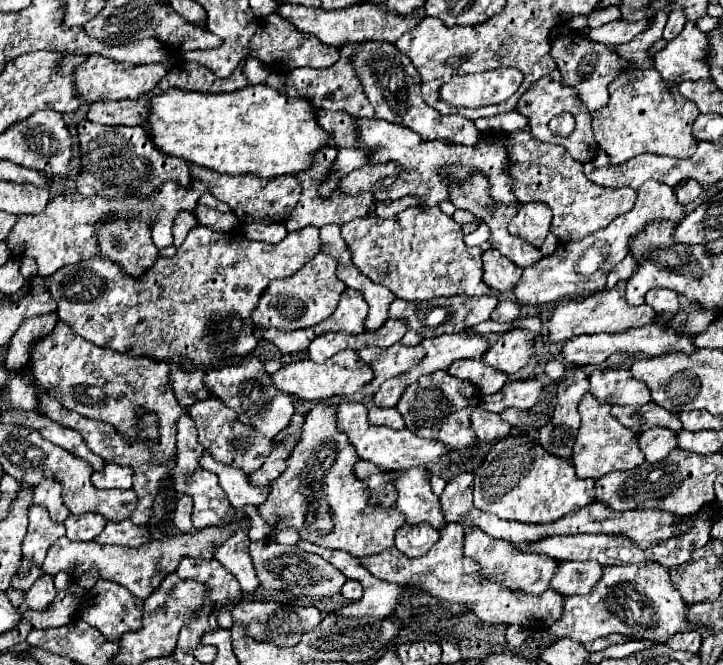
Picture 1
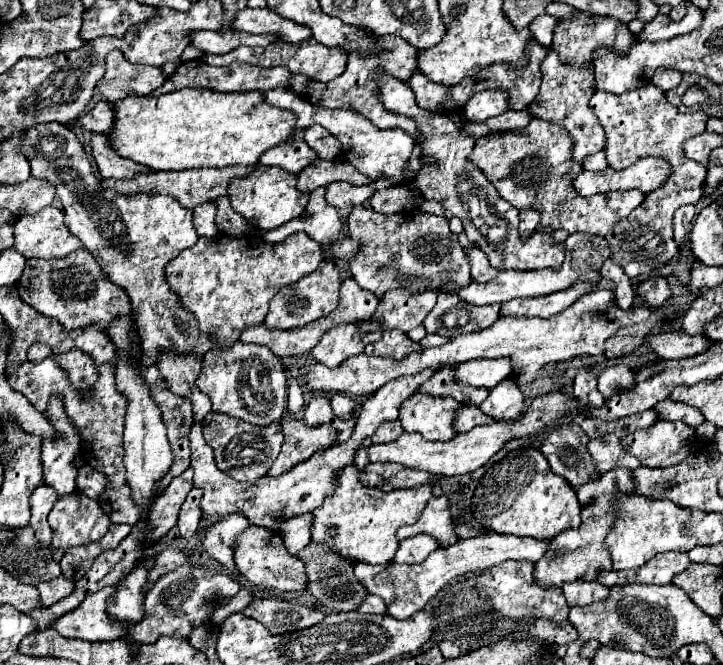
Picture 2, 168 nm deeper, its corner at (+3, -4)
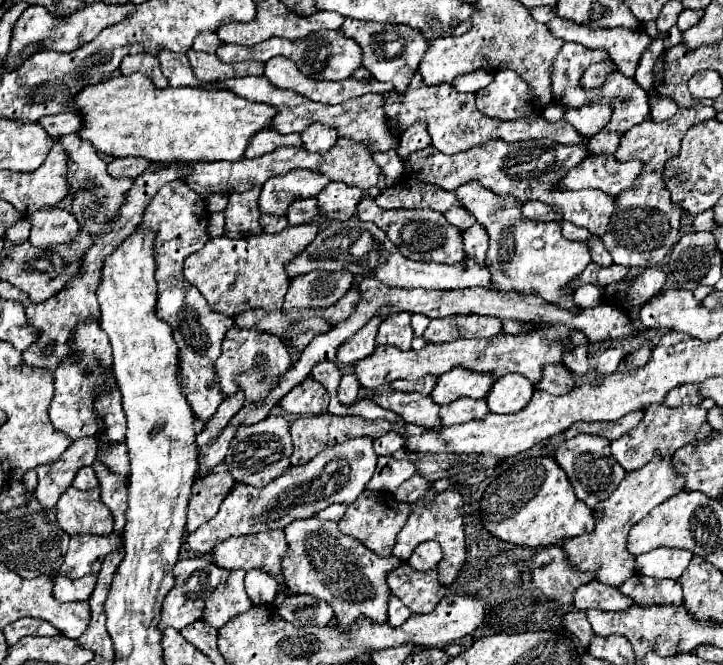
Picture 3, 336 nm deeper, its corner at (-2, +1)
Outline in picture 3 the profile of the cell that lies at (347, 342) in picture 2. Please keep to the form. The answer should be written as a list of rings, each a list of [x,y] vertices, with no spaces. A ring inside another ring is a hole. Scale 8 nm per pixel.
[[[371,318],[369,324],[365,328],[361,328],[355,336],[351,336],[345,344],[341,344],[339,352],[337,352],[337,362],[341,364],[355,364],[357,360],[363,360],[365,356],[373,354],[375,346],[375,336],[377,336],[377,328],[383,320],[381,318]]]

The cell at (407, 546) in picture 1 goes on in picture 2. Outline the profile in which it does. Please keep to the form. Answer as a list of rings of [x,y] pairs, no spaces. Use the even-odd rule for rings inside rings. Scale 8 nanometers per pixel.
[[[416,535],[400,541],[400,547],[394,555],[396,563],[406,563],[406,565],[418,565],[422,563],[432,551],[436,551],[440,543],[434,537],[428,535]]]

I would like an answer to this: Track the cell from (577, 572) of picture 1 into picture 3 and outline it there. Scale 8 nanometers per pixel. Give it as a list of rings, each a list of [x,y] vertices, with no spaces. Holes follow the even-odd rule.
[[[597,580],[579,586],[577,592],[575,592],[573,602],[579,610],[597,608],[597,610],[605,610],[605,612],[625,612],[633,604],[633,600],[629,600],[617,588],[605,586]]]

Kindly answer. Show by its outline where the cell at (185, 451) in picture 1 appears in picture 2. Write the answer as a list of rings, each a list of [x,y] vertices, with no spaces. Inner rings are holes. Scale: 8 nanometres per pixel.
[[[230,513],[228,517],[222,517],[220,521],[208,525],[202,531],[202,547],[204,551],[216,559],[234,579],[244,583],[244,577],[236,573],[236,565],[232,561],[232,549],[236,545],[236,537],[244,533],[244,529],[250,525],[250,521],[242,513]]]

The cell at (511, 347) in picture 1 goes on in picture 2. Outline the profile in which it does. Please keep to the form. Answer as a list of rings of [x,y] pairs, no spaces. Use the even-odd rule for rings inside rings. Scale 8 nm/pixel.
[[[508,357],[498,359],[474,359],[460,363],[456,367],[456,379],[470,383],[474,387],[496,387],[502,379],[508,379],[512,373],[512,361]]]

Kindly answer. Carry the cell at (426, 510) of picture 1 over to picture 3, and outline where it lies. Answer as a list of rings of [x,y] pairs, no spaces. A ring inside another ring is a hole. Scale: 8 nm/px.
[[[457,490],[439,492],[429,504],[413,504],[413,514],[409,514],[409,520],[405,522],[403,530],[399,532],[393,554],[401,560],[407,560],[411,556],[411,552],[415,550],[415,546],[421,542],[427,542],[427,540],[435,540],[443,548],[443,560],[441,560],[443,574],[439,574],[439,580],[445,588],[449,588],[459,578],[459,572],[461,572],[461,568],[465,564],[465,556],[467,556],[465,528],[463,528],[463,498]]]

